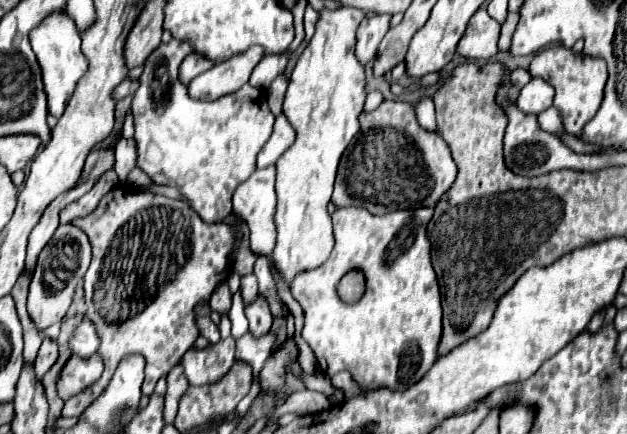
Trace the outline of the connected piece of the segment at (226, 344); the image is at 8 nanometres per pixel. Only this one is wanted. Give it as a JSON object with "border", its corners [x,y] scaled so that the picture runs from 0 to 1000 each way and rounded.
{"border":[[[367,774],[322,804],[303,802],[287,839],[306,889],[344,885],[367,857],[370,839],[376,839],[375,809],[376,788]]]}

